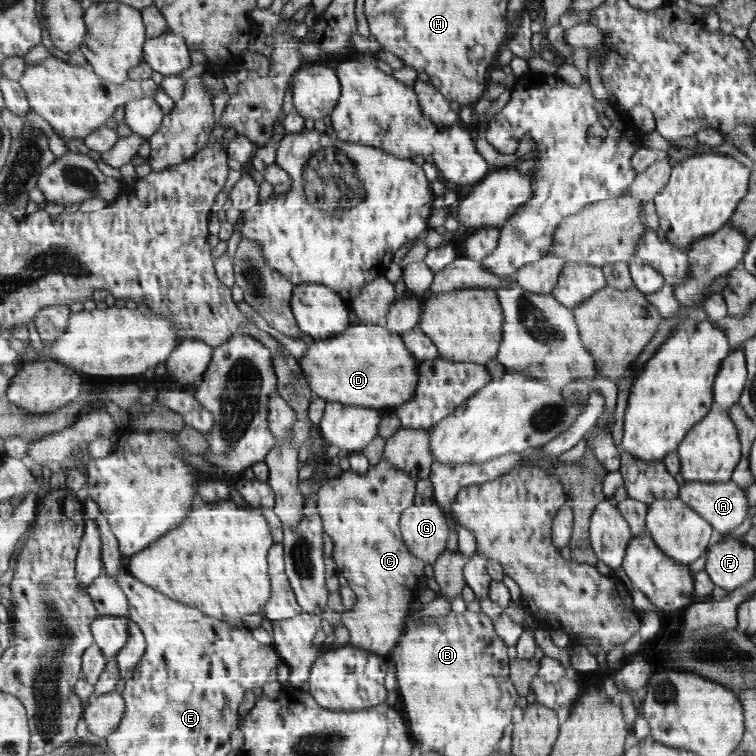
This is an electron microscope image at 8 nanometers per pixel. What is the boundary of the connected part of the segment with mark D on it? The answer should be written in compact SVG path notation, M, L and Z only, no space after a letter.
M365 324L351 325L345 332L325 340L314 340L303 358L299 360L311 391L316 397L326 399L327 402L343 403L365 408L380 409L382 411L394 411L417 394L417 384L419 384L419 361L416 356L409 351L405 345L404 337L396 332L389 331L385 325Z

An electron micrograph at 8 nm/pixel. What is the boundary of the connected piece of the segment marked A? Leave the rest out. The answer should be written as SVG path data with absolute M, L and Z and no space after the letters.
M729 480L727 483L699 483L698 481L685 481L680 488L677 498L698 513L712 526L715 536L725 535L735 527L741 525L747 514L747 498L738 484Z

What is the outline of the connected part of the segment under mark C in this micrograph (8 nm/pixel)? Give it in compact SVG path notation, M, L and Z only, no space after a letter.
M382 458L379 464L369 468L365 476L349 469L339 477L323 482L316 494L324 530L334 544L332 558L337 564L337 571L345 577L348 585L357 595L355 608L340 613L340 622L351 636L349 646L386 657L396 650L397 642L407 630L409 606L417 595L418 581L424 577L427 564L409 551L400 526L404 511L412 504L415 505L415 496L417 496L415 484L417 484L415 477Z

